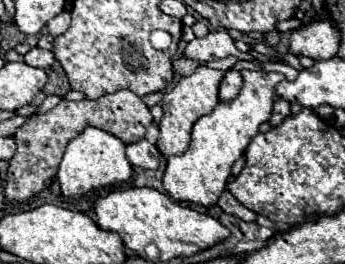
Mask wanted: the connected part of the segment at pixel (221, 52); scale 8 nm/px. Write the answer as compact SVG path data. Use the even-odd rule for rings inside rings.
M214 30L204 38L194 38L192 42L186 44L184 50L186 58L198 60L198 62L208 62L216 58L226 58L226 56L236 56L239 60L254 61L255 58L244 52L240 52L234 46L234 40L226 30Z

